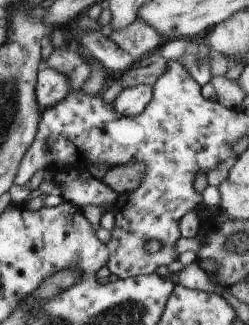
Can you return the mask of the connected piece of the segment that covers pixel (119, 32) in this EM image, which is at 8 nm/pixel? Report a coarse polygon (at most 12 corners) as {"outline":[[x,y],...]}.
{"outline":[[141,17],[109,36],[137,62],[159,50],[161,34]]}

